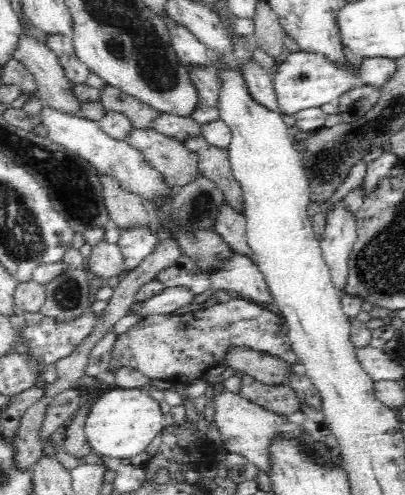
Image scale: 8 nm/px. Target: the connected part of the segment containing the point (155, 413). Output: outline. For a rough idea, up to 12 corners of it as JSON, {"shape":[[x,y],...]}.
{"shape":[[115,387],[86,413],[102,459],[143,453],[165,427],[151,388]]}

